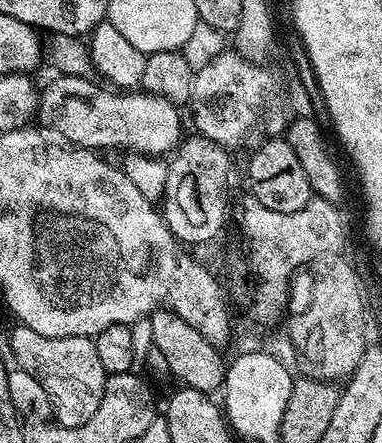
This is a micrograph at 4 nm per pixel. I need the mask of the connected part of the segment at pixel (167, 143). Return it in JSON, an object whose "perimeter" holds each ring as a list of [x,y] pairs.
{"perimeter":[[[56,75],[49,87],[42,89],[38,108],[40,123],[50,131],[64,137],[65,140],[79,145],[81,148],[92,148],[108,152],[113,148],[128,153],[138,153],[148,157],[161,158],[170,155],[183,138],[181,132],[180,112],[169,100],[159,98],[146,92],[114,92],[108,87],[97,86],[88,77]]]}

